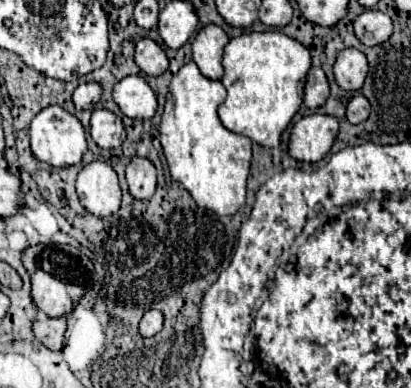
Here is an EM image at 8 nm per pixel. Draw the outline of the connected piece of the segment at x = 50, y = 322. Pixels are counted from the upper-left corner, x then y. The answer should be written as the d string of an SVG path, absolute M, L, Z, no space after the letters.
M40 315L34 321L32 331L42 345L46 345L52 351L60 351L62 341L64 341L64 331L66 331L66 317L44 317L44 315Z

